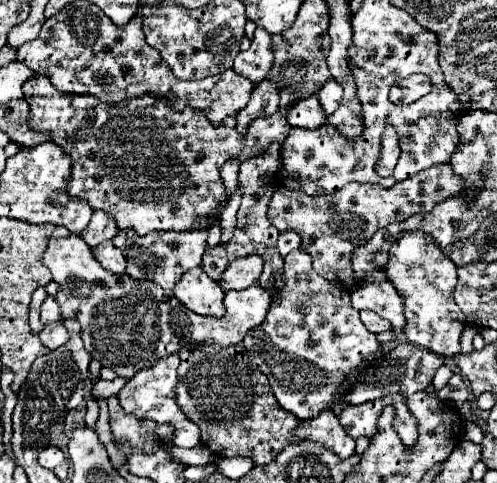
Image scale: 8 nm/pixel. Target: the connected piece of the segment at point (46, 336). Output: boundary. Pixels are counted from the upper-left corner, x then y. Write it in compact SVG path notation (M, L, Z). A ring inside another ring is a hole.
M50 322L50 324L44 324L44 326L42 326L42 330L38 332L38 338L40 338L50 350L54 350L54 348L58 348L62 342L68 340L68 332L66 332L66 328L64 328L62 322Z

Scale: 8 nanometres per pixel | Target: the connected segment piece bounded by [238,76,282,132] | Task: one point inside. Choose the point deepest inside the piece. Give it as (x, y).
(266, 95)

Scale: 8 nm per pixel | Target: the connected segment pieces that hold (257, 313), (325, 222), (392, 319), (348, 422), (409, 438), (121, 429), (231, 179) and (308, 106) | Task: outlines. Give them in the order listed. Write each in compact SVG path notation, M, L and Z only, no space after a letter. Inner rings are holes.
M68 228L54 230L42 262L50 268L52 280L60 286L56 302L60 304L62 320L78 320L86 352L126 380L144 368L152 368L158 360L178 354L182 348L240 344L244 334L264 320L272 298L270 292L260 286L230 290L224 296L226 314L222 318L194 314L180 304L172 292L158 288L154 282L134 280L132 276L112 274L102 268L92 256L90 246Z
M438 164L434 168L422 170L410 180L396 182L392 188L352 182L346 184L340 194L326 196L308 196L302 190L290 190L280 184L276 186L268 204L268 218L278 230L296 230L300 234L296 236L296 232L280 232L280 256L284 258L288 252L296 250L302 244L302 248L312 256L314 268L318 268L320 272L320 264L324 264L322 258L348 258L348 252L354 252L354 248L366 244L376 230L392 222L404 222L414 214L430 212L438 202L460 194L462 190L464 182L452 172L450 164Z
M389 281L354 288L351 291L351 303L358 310L372 310L372 312L380 314L396 330L406 326L404 296L398 294L398 290Z
M382 398L374 400L374 402L346 406L340 414L340 424L344 426L346 434L352 436L354 440L360 436L366 436L368 440L372 440L378 430L376 424L378 424L378 416L380 416L382 408L384 408Z
M392 394L384 400L384 404L392 404L396 408L396 432L406 448L414 448L418 440L418 420L406 406L404 394Z
M108 398L110 408L110 426L114 439L124 447L142 447L146 452L156 452L161 447L174 446L172 436L174 428L158 426L152 420L138 420L134 414L126 414L118 404L118 398Z
M228 160L226 166L222 166L222 180L226 184L226 188L230 188L230 194L236 190L238 186L238 162L236 160Z
M310 94L298 102L294 102L288 112L286 112L286 120L290 126L298 126L298 128L318 128L326 122L326 114L318 102L316 94Z

